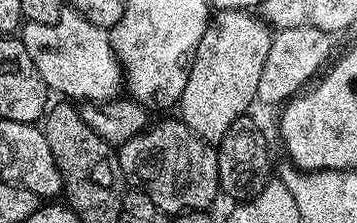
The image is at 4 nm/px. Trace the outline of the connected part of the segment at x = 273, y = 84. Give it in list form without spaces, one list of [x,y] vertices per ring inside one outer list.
[[[310,25],[276,31],[272,37],[270,53],[266,53],[266,65],[262,65],[257,100],[261,104],[264,102],[280,105],[291,99],[293,95],[298,95],[305,90],[329,62],[328,54],[332,51],[332,39],[333,36],[329,32],[314,29]]]

